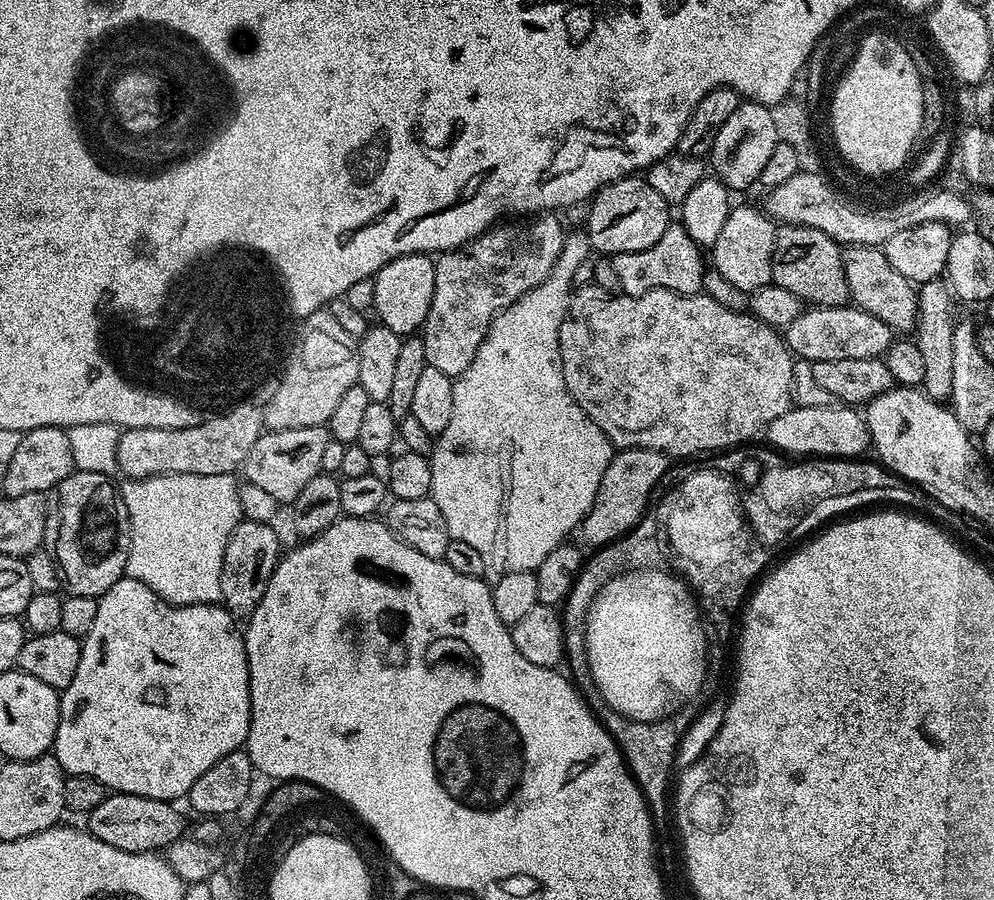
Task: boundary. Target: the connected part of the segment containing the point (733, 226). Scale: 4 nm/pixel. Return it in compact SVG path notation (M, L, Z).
M748 204L742 205L741 208L733 207L718 238L710 246L711 267L722 278L726 278L730 286L746 294L762 290L762 286L772 283L772 259L778 224L767 212L756 208L751 208Z

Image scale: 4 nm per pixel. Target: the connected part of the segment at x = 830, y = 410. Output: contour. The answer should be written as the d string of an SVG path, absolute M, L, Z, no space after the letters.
M793 406L788 409L786 414L774 418L766 429L767 443L773 449L779 450L784 454L791 454L796 458L860 458L867 453L870 448L868 438L868 423L864 421L863 415L852 406L810 406L802 408Z

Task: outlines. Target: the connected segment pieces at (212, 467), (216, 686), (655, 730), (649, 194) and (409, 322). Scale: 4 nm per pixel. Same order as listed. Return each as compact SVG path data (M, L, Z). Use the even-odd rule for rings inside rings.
M236 408L224 420L189 428L125 428L118 442L116 467L130 480L166 474L232 474L243 465L250 446L265 428L264 416L256 416L253 408Z
M127 574L110 590L106 590L96 601L98 614L94 618L94 626L90 626L90 634L82 637L80 645L80 661L74 673L74 682L60 692L60 717L58 718L58 734L54 745L54 755L70 776L89 776L98 778L105 789L112 792L138 794L142 798L154 798L176 802L176 799L187 797L190 786L198 782L201 774L206 774L214 762L226 758L226 754L239 752L247 745L250 730L250 670L246 662L246 646L244 634L237 617L220 604L169 604L160 599L160 595L141 580L130 578Z
M604 706L598 712L599 719L616 740L620 753L624 755L624 763L628 771L636 779L636 785L648 801L648 807L653 813L669 811L670 804L664 799L670 796L670 781L674 776L675 752L678 743L678 728L671 719L656 720L652 723L628 719L615 709Z
M643 175L624 176L612 184L605 184L591 197L586 208L586 231L592 252L611 258L654 246L670 226L668 212L670 205L666 198L662 198L662 194L658 194Z
M422 252L406 254L402 258L394 258L390 262L386 262L386 266L382 266L382 270L378 270L374 277L374 302L372 308L374 313L376 312L377 317L375 319L390 330L394 330L394 334L398 334L402 338L419 333L426 322L426 314L430 314L430 302L434 302L435 269L435 259L431 255Z

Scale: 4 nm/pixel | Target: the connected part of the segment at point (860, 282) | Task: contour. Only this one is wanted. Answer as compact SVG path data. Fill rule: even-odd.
M847 245L842 251L842 270L846 270L846 286L851 303L855 307L866 310L866 314L874 314L881 322L886 322L893 333L908 334L915 329L918 310L916 297L917 285L911 284L894 266L890 266L890 258L886 258L883 247Z

